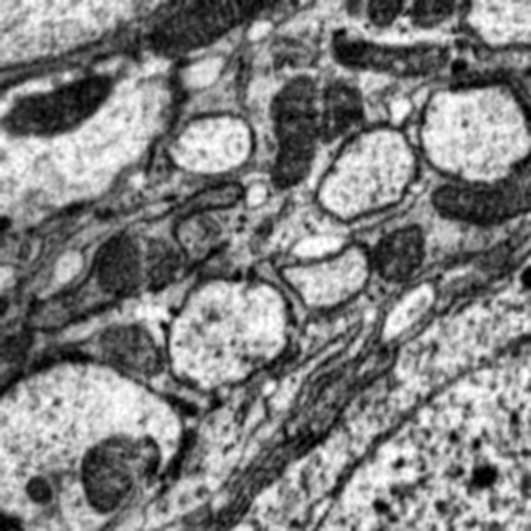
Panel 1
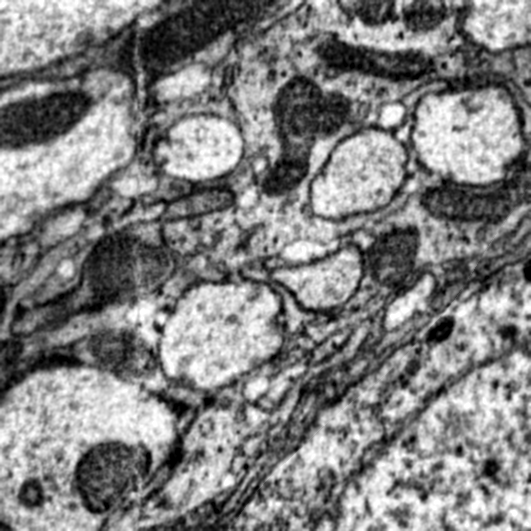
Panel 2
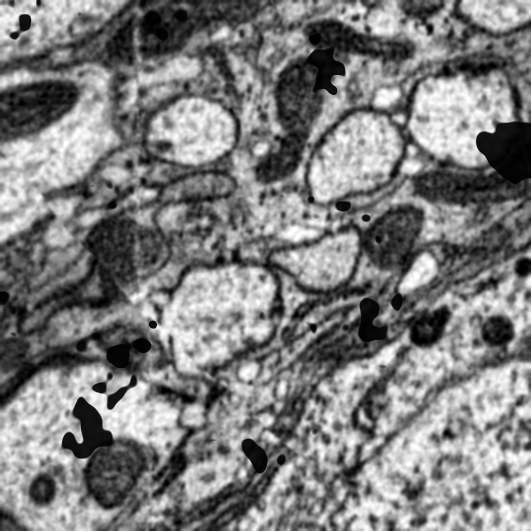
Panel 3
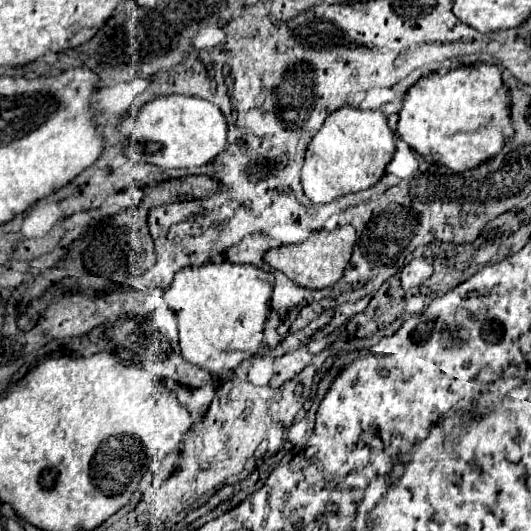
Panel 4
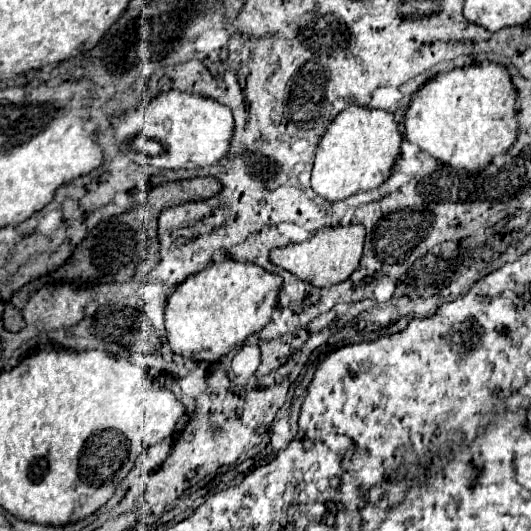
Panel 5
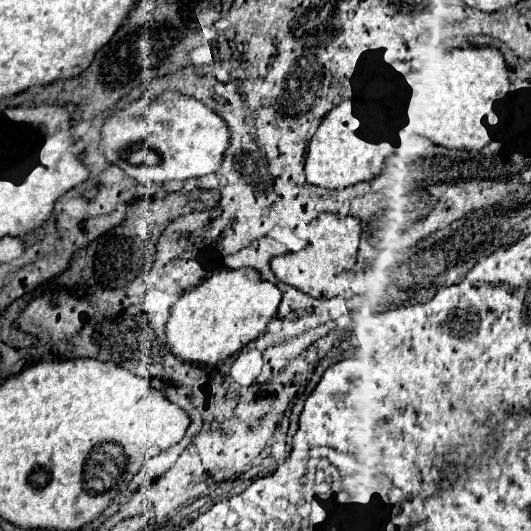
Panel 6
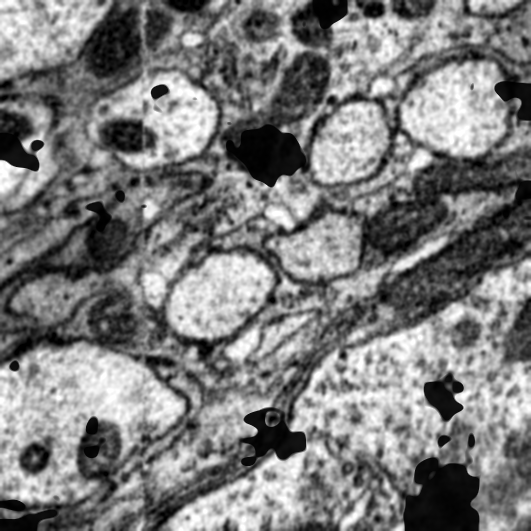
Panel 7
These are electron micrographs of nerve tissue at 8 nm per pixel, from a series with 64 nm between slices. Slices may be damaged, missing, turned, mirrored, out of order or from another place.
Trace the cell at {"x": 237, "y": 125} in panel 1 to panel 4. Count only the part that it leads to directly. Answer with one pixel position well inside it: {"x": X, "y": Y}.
{"x": 189, "y": 132}

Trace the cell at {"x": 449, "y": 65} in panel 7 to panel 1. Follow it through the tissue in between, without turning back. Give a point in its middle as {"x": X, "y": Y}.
{"x": 479, "y": 134}

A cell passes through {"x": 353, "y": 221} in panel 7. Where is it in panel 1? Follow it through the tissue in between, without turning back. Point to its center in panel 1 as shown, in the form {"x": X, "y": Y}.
{"x": 324, "y": 284}

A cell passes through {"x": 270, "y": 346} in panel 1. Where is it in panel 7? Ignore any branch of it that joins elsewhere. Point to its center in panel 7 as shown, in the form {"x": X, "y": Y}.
{"x": 220, "y": 296}

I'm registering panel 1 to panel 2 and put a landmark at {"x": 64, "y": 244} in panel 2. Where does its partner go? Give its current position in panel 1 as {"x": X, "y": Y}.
{"x": 69, "y": 237}

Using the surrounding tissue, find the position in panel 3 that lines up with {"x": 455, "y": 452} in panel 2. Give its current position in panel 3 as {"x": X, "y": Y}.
{"x": 444, "y": 452}

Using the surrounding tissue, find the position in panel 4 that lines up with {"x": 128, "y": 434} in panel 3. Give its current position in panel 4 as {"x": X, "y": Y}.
{"x": 133, "y": 430}

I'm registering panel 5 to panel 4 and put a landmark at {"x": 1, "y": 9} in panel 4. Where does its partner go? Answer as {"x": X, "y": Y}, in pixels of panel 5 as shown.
{"x": 12, "y": 12}

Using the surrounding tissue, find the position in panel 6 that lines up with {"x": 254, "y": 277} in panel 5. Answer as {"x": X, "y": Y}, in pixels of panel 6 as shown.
{"x": 257, "y": 291}

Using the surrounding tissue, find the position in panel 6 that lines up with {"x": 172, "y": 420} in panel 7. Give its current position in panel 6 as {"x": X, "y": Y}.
{"x": 175, "y": 434}

